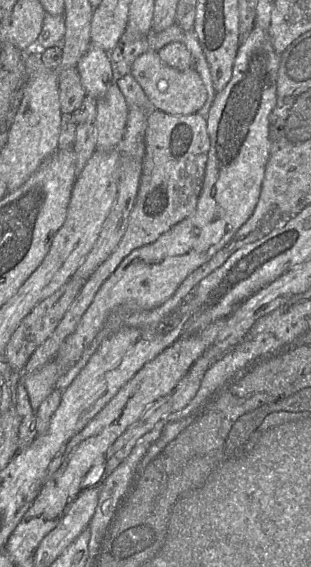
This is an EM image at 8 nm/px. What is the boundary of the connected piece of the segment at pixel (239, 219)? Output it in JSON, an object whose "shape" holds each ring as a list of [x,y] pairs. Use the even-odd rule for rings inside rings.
{"shape":[[[254,26],[249,35],[240,43],[231,79],[223,90],[216,93],[206,117],[210,148],[203,185],[195,210],[154,242],[132,250],[103,282],[75,331],[65,339],[56,356],[33,372],[23,372],[22,383],[27,389],[33,412],[36,412],[41,403],[56,389],[57,380],[81,358],[85,349],[103,328],[108,314],[114,308],[126,303],[135,303],[141,309],[152,309],[165,303],[174,295],[187,276],[223,248],[251,216],[259,199],[270,155],[269,117],[277,102],[280,60],[281,55],[274,50],[266,32]]]}

